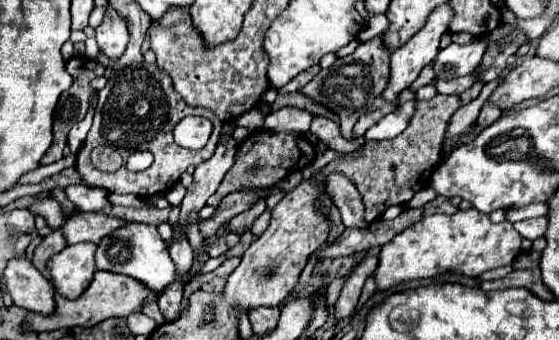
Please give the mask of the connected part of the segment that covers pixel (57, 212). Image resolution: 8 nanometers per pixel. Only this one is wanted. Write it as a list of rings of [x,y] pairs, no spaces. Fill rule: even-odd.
[[[41,199],[41,201],[33,203],[33,205],[29,207],[29,211],[43,215],[43,217],[47,219],[47,225],[49,225],[49,227],[55,227],[55,229],[61,227],[63,221],[69,217],[55,199]]]

